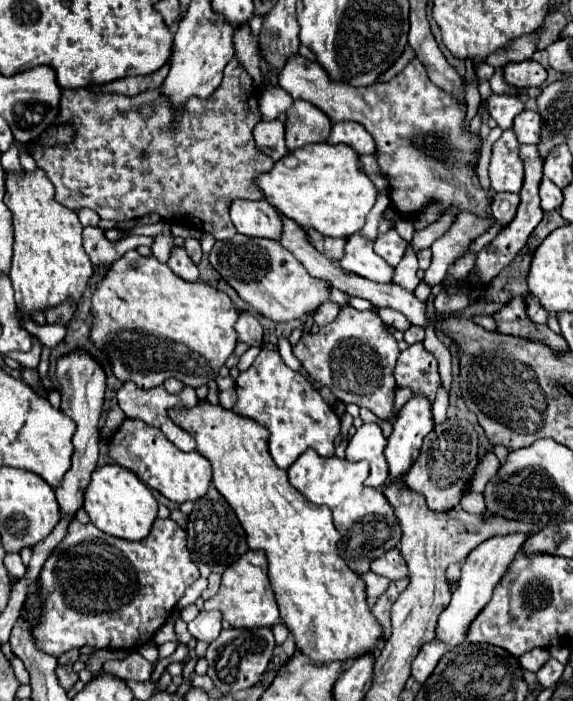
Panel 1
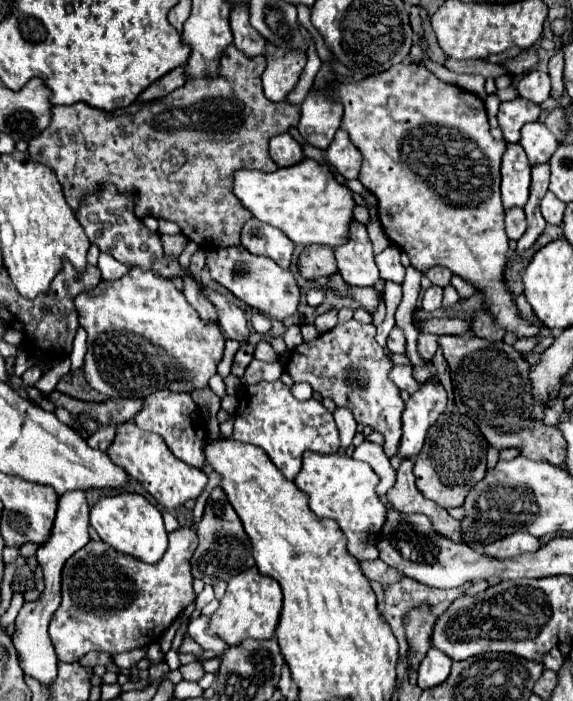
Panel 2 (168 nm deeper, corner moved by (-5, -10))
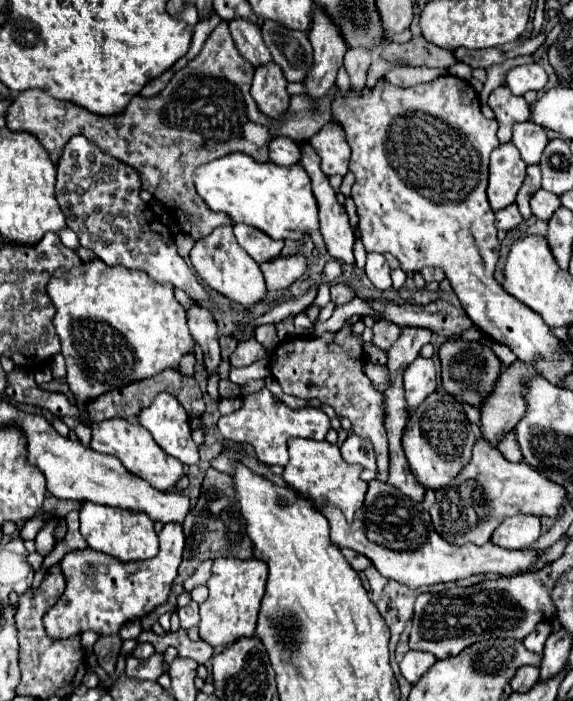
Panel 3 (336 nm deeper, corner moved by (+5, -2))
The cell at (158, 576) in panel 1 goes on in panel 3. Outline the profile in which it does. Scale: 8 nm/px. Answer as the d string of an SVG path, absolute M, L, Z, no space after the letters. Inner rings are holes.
M166 524L160 538L160 552L144 562L126 562L94 552L92 548L72 550L60 560L66 580L64 594L44 614L44 628L52 640L66 640L82 632L96 632L98 636L118 634L126 622L134 622L162 606L178 576L178 566L184 550L184 532L180 524Z

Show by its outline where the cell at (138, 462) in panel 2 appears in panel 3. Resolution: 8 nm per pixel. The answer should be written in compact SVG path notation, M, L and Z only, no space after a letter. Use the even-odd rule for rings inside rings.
M118 418L118 420L102 420L90 426L92 426L92 442L90 442L92 450L116 456L126 468L130 468L132 474L144 478L146 482L150 482L150 486L158 488L160 492L172 490L178 484L178 480L186 474L184 464L174 460L172 456L166 456L154 444L154 440L150 440L150 432L146 432L146 428L142 428L138 422L128 422L124 418Z

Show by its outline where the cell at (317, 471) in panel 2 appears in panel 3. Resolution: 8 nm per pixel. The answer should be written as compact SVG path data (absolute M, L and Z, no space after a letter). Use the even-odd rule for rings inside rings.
M292 438L288 440L288 452L290 452L290 460L284 466L284 474L282 474L282 478L286 478L286 484L298 492L308 494L312 502L318 506L318 510L324 510L326 506L334 506L344 512L346 520L354 520L354 512L362 508L362 500L368 488L368 484L360 478L362 466L348 464L346 460L342 460L340 448L326 440L318 442L308 438Z

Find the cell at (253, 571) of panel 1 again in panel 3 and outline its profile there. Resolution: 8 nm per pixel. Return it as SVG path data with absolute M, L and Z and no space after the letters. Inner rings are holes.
M216 558L212 564L212 576L208 580L210 596L200 604L200 636L214 648L224 648L242 636L254 636L260 602L266 592L268 566L258 560L238 560L238 558Z

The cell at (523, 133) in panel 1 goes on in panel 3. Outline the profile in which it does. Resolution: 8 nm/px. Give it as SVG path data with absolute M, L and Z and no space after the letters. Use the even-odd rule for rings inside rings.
M526 120L526 122L514 124L512 144L518 148L518 152L526 164L538 164L546 144L548 144L548 136L546 136L544 128L538 128L538 124L534 124L532 120Z

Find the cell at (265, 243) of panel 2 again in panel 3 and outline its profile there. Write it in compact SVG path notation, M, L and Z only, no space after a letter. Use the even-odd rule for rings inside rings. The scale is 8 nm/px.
M234 224L234 236L238 244L258 262L264 264L268 260L274 260L280 256L280 250L284 246L282 240L270 240L270 236L258 232L256 228L250 228L248 224Z

